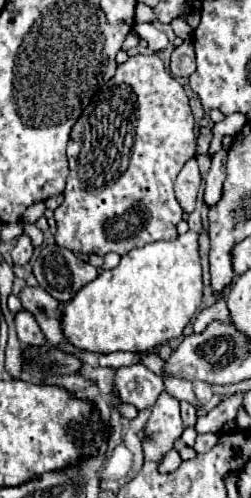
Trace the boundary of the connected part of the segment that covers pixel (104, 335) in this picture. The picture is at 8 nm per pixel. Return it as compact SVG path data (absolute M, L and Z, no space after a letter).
M189 230L175 240L133 248L117 268L101 272L65 304L65 338L79 350L109 354L119 350L145 352L181 334L203 296L197 240L199 234Z

